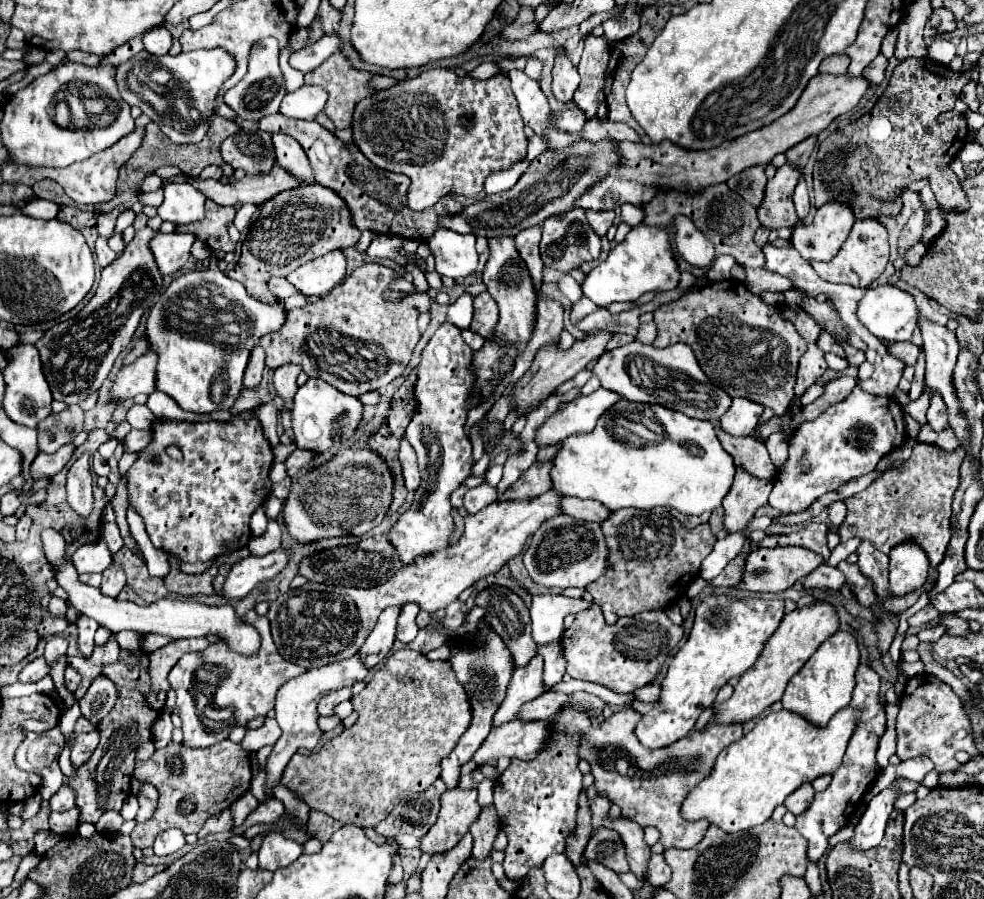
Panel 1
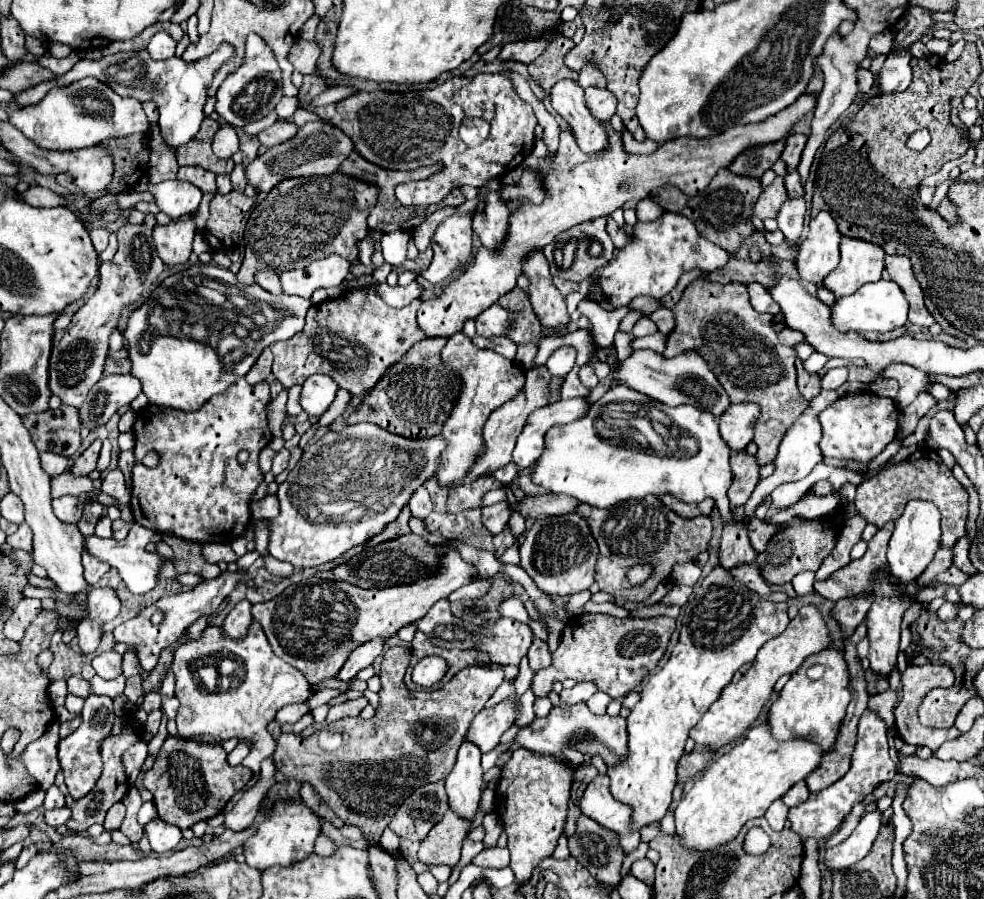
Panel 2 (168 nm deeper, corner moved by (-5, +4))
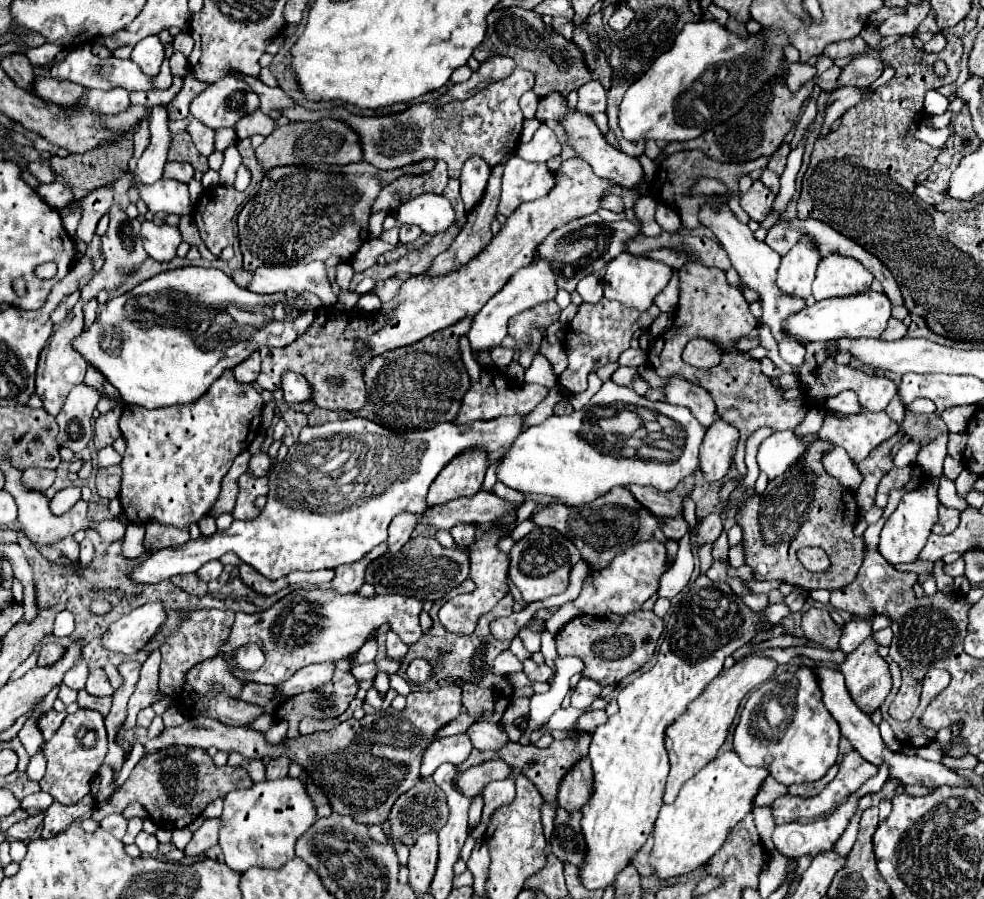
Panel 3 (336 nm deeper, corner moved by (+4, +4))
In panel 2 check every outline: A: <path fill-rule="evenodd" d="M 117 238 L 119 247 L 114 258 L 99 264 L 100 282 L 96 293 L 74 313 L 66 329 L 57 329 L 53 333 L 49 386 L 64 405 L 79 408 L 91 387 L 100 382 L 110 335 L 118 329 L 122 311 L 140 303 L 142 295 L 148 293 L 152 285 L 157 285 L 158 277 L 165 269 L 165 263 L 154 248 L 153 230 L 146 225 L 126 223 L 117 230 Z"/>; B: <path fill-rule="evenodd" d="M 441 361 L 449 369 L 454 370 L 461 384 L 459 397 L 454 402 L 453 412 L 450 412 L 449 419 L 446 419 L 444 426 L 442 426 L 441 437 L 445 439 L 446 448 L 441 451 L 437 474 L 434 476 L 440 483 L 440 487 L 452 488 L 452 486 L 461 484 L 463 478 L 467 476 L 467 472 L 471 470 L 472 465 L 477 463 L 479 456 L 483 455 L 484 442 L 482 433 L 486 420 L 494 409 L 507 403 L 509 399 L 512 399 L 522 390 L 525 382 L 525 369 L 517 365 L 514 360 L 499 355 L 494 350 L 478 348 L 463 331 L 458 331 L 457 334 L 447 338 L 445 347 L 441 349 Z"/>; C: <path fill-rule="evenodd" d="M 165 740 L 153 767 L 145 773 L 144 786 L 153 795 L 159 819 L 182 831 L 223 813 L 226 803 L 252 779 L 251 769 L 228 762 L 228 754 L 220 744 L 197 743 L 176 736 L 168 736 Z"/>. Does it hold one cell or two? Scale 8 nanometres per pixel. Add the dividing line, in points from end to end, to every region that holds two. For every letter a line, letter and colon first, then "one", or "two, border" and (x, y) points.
A: one
B: one
C: one

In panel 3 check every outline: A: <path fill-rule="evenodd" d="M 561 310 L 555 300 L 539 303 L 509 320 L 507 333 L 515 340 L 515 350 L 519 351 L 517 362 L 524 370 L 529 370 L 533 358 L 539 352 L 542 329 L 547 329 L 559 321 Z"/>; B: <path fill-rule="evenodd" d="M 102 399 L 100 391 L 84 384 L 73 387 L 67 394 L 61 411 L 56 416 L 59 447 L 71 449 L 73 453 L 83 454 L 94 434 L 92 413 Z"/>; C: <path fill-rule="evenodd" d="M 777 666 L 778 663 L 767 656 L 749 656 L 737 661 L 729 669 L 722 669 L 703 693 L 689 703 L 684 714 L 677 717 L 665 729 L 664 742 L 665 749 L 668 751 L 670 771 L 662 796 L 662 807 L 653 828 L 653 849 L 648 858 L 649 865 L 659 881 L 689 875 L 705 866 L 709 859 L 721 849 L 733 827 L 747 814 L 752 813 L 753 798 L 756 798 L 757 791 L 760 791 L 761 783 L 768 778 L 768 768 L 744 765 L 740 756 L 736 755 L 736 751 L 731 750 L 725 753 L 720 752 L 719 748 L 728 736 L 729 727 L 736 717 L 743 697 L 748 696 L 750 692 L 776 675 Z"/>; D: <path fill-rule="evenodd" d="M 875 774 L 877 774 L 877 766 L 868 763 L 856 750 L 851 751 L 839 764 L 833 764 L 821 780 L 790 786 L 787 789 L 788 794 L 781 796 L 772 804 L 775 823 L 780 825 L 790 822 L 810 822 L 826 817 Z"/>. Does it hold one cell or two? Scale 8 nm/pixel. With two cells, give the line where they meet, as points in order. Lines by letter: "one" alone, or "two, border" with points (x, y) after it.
A: one
B: one
C: two, border (720, 752), (680, 787), (670, 803), (662, 804)
D: two, border (838, 764), (836, 774), (817, 794), (809, 797), (788, 794)

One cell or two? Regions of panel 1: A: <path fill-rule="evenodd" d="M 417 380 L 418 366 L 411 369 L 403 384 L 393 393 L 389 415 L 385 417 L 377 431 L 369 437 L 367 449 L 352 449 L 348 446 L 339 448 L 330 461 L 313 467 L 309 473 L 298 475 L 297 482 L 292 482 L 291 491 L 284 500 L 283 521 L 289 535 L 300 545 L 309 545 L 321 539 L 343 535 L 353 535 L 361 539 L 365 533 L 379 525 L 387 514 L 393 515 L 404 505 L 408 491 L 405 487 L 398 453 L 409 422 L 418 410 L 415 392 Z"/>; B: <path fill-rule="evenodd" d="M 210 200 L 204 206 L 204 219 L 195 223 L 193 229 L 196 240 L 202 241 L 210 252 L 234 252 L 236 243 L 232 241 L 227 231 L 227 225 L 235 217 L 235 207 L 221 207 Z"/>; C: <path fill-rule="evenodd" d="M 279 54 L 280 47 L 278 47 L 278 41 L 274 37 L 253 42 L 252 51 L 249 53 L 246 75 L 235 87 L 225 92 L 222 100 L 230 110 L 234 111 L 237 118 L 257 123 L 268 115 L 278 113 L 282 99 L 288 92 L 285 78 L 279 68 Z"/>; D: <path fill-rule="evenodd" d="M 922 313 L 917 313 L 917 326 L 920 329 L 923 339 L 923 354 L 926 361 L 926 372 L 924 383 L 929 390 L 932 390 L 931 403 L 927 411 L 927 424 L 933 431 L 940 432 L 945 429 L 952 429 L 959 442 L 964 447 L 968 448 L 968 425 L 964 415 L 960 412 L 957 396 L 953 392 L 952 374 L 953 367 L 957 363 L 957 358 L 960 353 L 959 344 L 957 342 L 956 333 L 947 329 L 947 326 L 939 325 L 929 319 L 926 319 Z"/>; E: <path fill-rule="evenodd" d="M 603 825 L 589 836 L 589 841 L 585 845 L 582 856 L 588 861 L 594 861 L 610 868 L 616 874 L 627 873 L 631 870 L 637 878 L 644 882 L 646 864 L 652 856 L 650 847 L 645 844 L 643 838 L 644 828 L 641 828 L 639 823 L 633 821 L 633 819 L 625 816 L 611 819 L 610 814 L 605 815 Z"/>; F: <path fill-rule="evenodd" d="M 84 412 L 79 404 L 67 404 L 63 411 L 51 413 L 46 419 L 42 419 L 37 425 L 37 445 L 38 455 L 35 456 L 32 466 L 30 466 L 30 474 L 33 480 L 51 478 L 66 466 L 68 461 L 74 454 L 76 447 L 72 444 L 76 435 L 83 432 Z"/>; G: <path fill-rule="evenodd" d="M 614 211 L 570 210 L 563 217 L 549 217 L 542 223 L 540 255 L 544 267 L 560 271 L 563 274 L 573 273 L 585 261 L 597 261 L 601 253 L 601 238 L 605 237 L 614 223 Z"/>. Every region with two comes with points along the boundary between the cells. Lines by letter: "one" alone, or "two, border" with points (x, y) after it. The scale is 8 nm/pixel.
A: two, border (367, 448), (376, 451), (384, 459), (393, 475), (393, 491), (388, 513)
B: one
C: one
D: two, border (933, 392), (944, 402), (950, 427)
E: two, border (603, 826), (611, 828), (619, 836), (630, 869)
F: two, border (71, 443), (60, 446), (52, 453), (38, 452)
G: two, border (586, 212), (585, 218), (588, 224), (600, 238)

